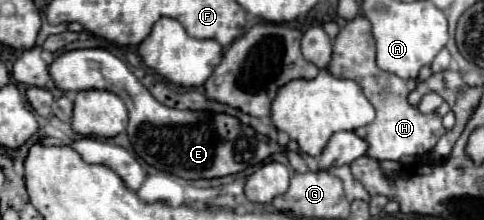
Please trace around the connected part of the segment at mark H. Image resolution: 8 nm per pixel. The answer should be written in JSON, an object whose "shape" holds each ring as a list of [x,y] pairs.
{"shape":[[[357,16],[347,22],[347,26],[333,40],[333,58],[329,62],[329,70],[339,74],[341,78],[355,80],[369,102],[375,108],[375,120],[361,130],[355,130],[357,136],[365,138],[369,150],[367,156],[375,160],[399,160],[403,156],[421,156],[429,152],[437,140],[445,134],[441,118],[437,114],[421,114],[415,106],[407,102],[409,92],[417,86],[415,80],[403,80],[391,72],[383,72],[375,64],[375,42],[371,24],[367,18]]]}

